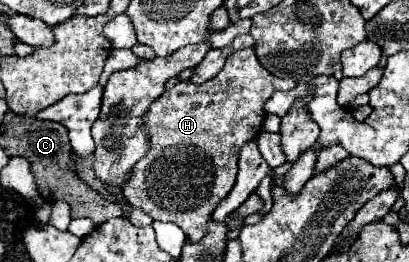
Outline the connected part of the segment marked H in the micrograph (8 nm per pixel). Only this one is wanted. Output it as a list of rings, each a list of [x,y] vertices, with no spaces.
[[[243,48],[243,50],[239,50],[239,52],[233,52],[233,54],[227,58],[223,70],[221,70],[215,78],[207,80],[205,84],[195,86],[193,82],[179,82],[179,84],[175,84],[171,90],[165,90],[165,92],[149,106],[149,110],[147,110],[147,114],[145,114],[143,126],[147,126],[147,138],[149,138],[149,142],[151,142],[151,150],[135,164],[135,170],[131,170],[131,174],[127,174],[127,182],[123,184],[123,196],[127,198],[129,204],[133,204],[135,208],[141,208],[141,210],[143,210],[145,214],[149,214],[153,220],[159,220],[159,222],[173,222],[173,224],[177,224],[177,226],[185,232],[185,236],[187,236],[191,242],[199,242],[199,240],[205,236],[205,232],[207,232],[207,220],[211,218],[211,212],[213,212],[215,206],[231,192],[231,188],[233,188],[233,184],[235,184],[235,178],[237,178],[237,156],[239,156],[241,146],[247,144],[249,140],[253,140],[253,138],[261,132],[261,124],[263,124],[263,118],[265,118],[263,104],[271,98],[271,94],[273,94],[275,90],[287,92],[287,90],[293,90],[295,86],[297,86],[297,80],[291,80],[291,78],[285,78],[285,80],[283,80],[283,78],[275,78],[273,74],[269,74],[269,72],[259,64],[259,60],[257,60],[253,48]]]

